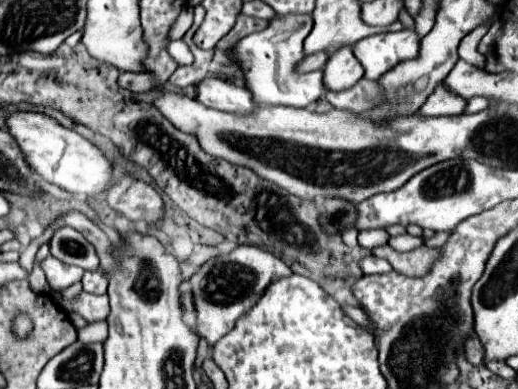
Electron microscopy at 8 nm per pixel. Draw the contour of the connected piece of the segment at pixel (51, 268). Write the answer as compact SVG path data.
M53 255L45 257L43 261L39 261L39 267L43 267L43 273L45 273L47 281L49 281L53 299L59 299L59 289L67 289L69 285L81 281L81 277L85 273L81 267L65 265L59 259L55 259Z

